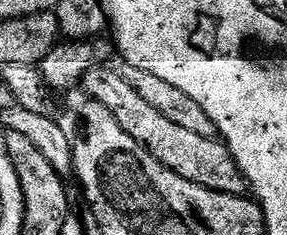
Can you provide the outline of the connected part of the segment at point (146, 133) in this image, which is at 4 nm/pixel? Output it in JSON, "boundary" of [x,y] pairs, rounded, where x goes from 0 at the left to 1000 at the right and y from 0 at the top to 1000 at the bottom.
{"boundary":[[[366,277],[314,294],[300,311],[286,357],[286,387],[307,400],[303,417],[341,447],[369,447],[383,481],[397,481],[397,515],[481,600],[540,677],[564,685],[578,719],[620,736],[620,753],[648,753],[676,787],[704,787],[735,813],[787,821],[791,830],[868,826],[871,800],[861,762],[850,757],[801,634],[753,583],[704,583],[693,566],[672,566],[638,532],[585,511],[568,481],[551,481],[519,438],[481,413],[481,379],[439,345],[415,298],[387,302],[387,281]]]}

